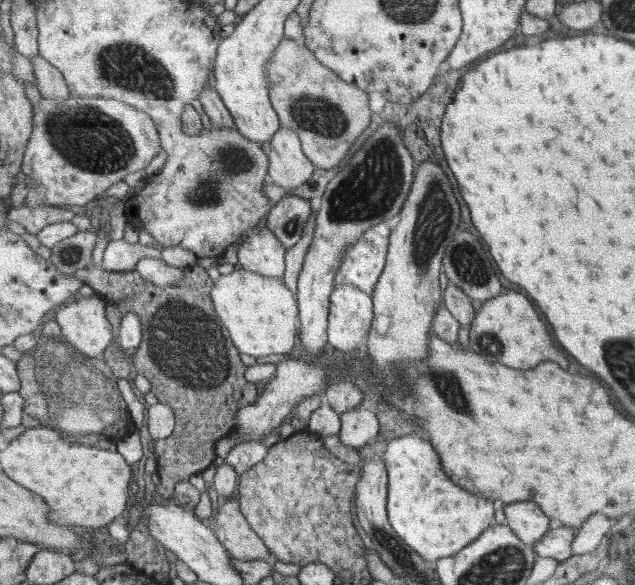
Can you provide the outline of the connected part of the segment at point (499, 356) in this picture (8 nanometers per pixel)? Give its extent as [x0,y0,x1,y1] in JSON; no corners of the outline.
[468,291,569,369]

